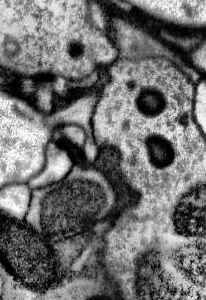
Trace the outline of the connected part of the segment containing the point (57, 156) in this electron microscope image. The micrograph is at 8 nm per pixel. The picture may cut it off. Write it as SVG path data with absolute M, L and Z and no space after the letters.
M49 142L47 144L45 168L35 178L31 178L27 184L29 184L29 188L43 188L47 184L55 184L55 182L63 180L69 174L73 164L75 162L73 162L73 158L71 158L67 148L63 148L57 142Z

